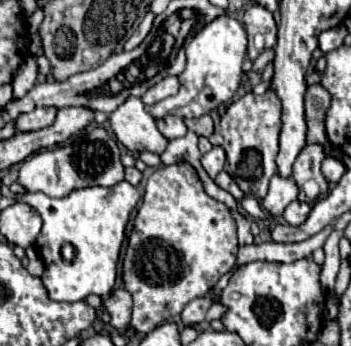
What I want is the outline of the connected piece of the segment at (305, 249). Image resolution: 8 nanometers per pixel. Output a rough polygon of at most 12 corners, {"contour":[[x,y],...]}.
{"contour":[[332,226],[296,242],[242,246],[234,270],[254,262],[296,262],[322,248]]}

